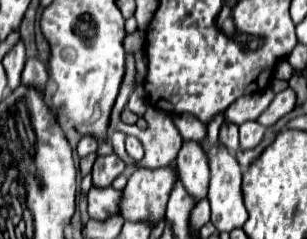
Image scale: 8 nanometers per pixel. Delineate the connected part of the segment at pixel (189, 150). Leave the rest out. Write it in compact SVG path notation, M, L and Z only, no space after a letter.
M184 141L176 161L178 161L178 173L188 193L198 201L204 199L208 193L210 167L208 167L208 155L202 149L202 145L198 141Z

